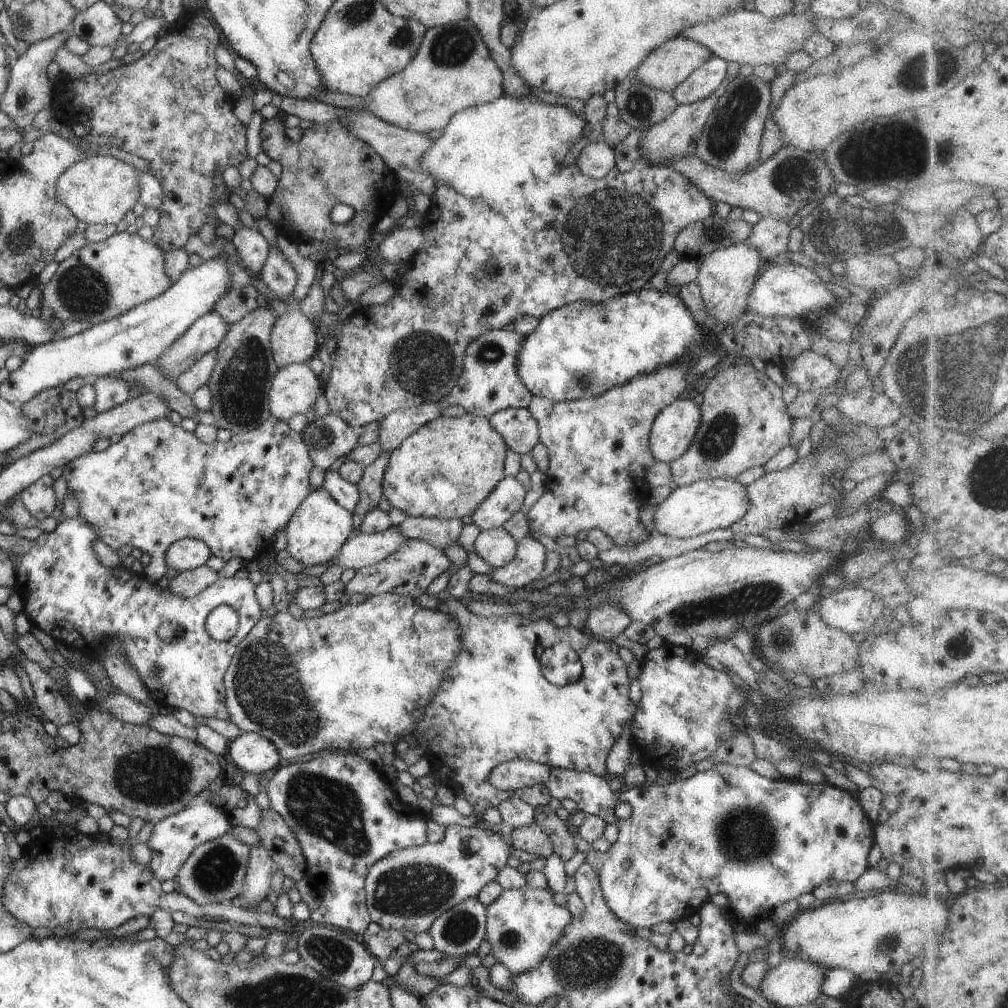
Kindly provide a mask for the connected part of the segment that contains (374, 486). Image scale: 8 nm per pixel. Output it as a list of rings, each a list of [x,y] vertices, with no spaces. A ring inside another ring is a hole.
[[[381,451],[374,462],[363,467],[361,478],[356,484],[359,500],[357,500],[352,512],[353,530],[351,530],[351,536],[360,533],[359,525],[363,522],[363,516],[369,510],[377,507],[377,502],[381,500],[381,480],[387,458],[389,458],[389,452]]]

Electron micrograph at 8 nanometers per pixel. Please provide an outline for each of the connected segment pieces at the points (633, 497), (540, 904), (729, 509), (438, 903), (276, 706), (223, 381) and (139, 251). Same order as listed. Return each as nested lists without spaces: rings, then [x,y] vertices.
[[[687,356],[685,360],[675,362],[673,366],[671,366],[671,362],[669,362],[667,366],[661,366],[661,368],[657,368],[657,370],[653,370],[653,372],[637,374],[637,376],[633,376],[633,378],[630,378],[627,382],[617,386],[612,386],[609,390],[605,390],[605,392],[598,394],[593,398],[580,398],[565,402],[551,402],[546,398],[532,395],[526,409],[529,410],[529,414],[531,414],[537,423],[538,442],[543,444],[548,452],[548,468],[543,472],[543,475],[545,476],[542,484],[543,492],[535,504],[529,508],[529,511],[525,516],[531,534],[541,534],[541,536],[555,539],[557,536],[575,536],[575,534],[581,530],[587,531],[591,530],[591,528],[597,528],[601,530],[607,538],[611,538],[611,542],[615,544],[615,547],[625,546],[626,548],[633,547],[635,544],[639,544],[648,539],[647,536],[649,536],[650,532],[645,530],[645,526],[641,525],[641,522],[639,522],[639,518],[637,517],[638,507],[642,503],[646,503],[645,495],[649,489],[647,480],[644,478],[646,470],[655,463],[655,458],[651,456],[649,450],[648,434],[651,428],[651,423],[657,416],[657,413],[677,399],[677,396],[683,392],[685,386],[691,381],[689,376],[685,374],[689,368],[691,368],[691,358]]]
[[[526,884],[516,889],[502,889],[501,894],[485,906],[486,912],[486,932],[485,940],[489,942],[490,954],[495,958],[495,962],[505,966],[513,975],[525,974],[549,954],[549,948],[561,938],[565,926],[571,922],[571,913],[565,908],[553,902],[553,892],[549,889],[532,889]]]
[[[735,478],[700,479],[678,486],[663,502],[652,506],[653,531],[671,538],[687,539],[715,529],[727,529],[747,512],[747,508],[745,486]]]
[[[453,824],[445,827],[440,842],[425,841],[419,846],[389,852],[366,870],[363,892],[370,922],[375,922],[383,930],[409,930],[416,934],[427,931],[442,912],[453,908],[465,898],[475,897],[485,884],[494,880],[499,870],[506,866],[510,847],[503,841],[498,830]]]
[[[385,592],[383,594],[377,594],[373,596],[367,597],[363,602],[353,605],[349,604],[345,600],[341,602],[341,606],[338,610],[333,611],[331,613],[321,615],[319,617],[312,618],[300,618],[295,619],[293,616],[289,614],[289,612],[277,612],[277,614],[273,616],[266,616],[264,618],[260,618],[257,620],[256,624],[253,625],[253,628],[249,630],[249,632],[245,635],[243,640],[239,641],[237,644],[237,650],[233,653],[231,657],[229,666],[225,669],[223,678],[223,684],[225,689],[225,706],[229,712],[229,722],[232,722],[239,728],[239,730],[243,732],[254,732],[257,734],[261,734],[263,738],[266,738],[275,746],[277,752],[281,758],[281,760],[293,760],[293,758],[299,758],[299,756],[307,756],[307,754],[313,754],[313,752],[322,753],[322,752],[356,752],[359,753],[365,748],[370,748],[373,744],[377,742],[382,742],[386,747],[395,745],[399,739],[411,735],[413,732],[413,728],[417,726],[417,720],[421,720],[421,716],[423,716],[423,710],[425,710],[425,704],[433,698],[433,694],[437,694],[437,688],[441,686],[441,678],[446,676],[445,670],[449,668],[449,666],[453,666],[453,658],[457,658],[457,650],[460,649],[461,646],[461,630],[459,630],[459,624],[457,622],[456,616],[451,616],[445,607],[440,607],[438,609],[429,609],[423,608],[419,606],[413,598],[409,598],[409,596],[397,596],[397,594],[389,594],[389,592]]]
[[[269,305],[265,308],[257,306],[255,310],[251,310],[237,322],[228,325],[225,336],[216,346],[215,366],[209,374],[206,385],[209,387],[209,392],[211,392],[210,412],[215,417],[215,427],[217,429],[225,428],[231,434],[244,433],[252,428],[257,428],[269,416],[267,394],[269,394],[269,387],[277,369],[269,346],[270,330],[275,320],[277,320],[277,316],[273,316]]]
[[[126,231],[115,232],[101,242],[87,243],[57,263],[55,273],[41,289],[40,304],[61,322],[81,320],[94,325],[119,316],[155,298],[171,284],[163,274],[163,252],[152,242]]]

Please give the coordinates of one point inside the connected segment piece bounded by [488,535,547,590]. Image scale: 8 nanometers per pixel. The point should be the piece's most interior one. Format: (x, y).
(529, 558)

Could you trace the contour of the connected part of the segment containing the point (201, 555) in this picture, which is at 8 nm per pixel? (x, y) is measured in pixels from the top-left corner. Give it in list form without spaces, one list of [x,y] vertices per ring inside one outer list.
[[[182,538],[166,548],[165,564],[175,572],[181,572],[204,565],[209,556],[211,552],[205,542],[195,538]]]

